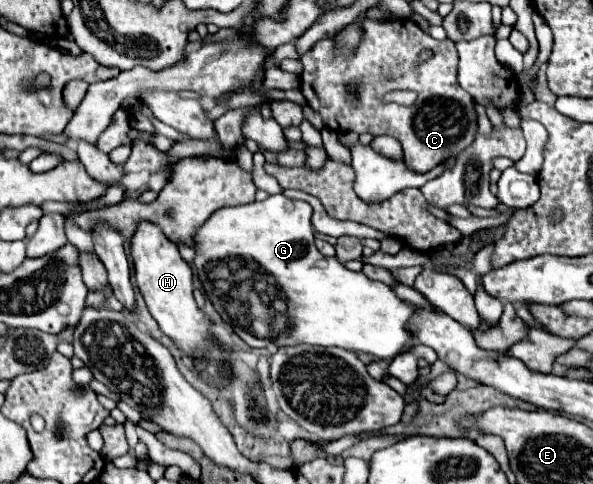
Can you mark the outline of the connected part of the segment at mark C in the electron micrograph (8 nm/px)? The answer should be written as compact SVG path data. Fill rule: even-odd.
M364 18L360 22L362 30L362 40L354 48L352 54L336 54L336 38L322 38L318 40L310 50L306 50L300 58L304 64L302 72L302 82L300 91L322 118L324 126L330 130L352 130L356 134L370 132L374 136L388 134L394 136L402 144L404 160L406 164L416 170L416 172L428 172L434 166L446 162L456 154L456 150L464 150L466 146L472 144L472 138L478 132L476 124L476 112L472 104L472 96L466 90L460 90L460 84L456 82L456 46L452 40L434 40L426 32L420 30L414 22L408 20L380 20L380 22L370 22ZM422 50L430 50L432 56L424 62L418 60ZM350 84L358 84L358 94L352 98L348 92ZM392 90L414 90L418 94L416 102L412 106L400 106L400 104L384 104L382 98L386 92Z

